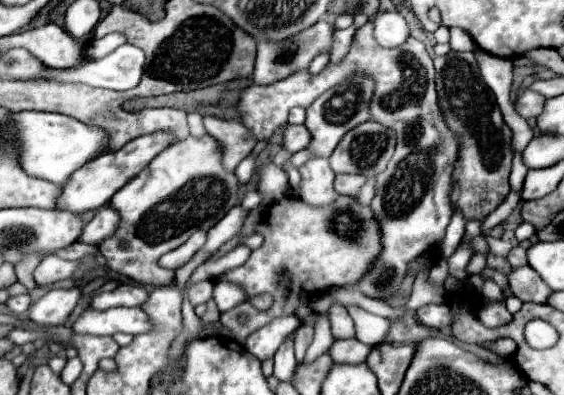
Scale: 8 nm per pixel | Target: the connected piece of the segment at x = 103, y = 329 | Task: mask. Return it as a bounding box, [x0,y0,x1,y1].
[73,308,153,336]

